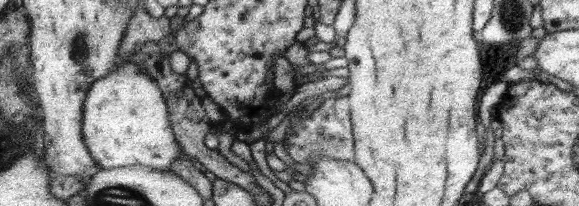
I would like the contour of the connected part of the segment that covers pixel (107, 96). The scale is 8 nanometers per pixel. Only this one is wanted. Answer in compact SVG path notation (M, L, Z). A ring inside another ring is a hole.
M120 54L116 72L91 84L83 113L83 140L101 170L146 166L170 172L184 151L168 122L166 94L152 76L126 60L127 54Z

